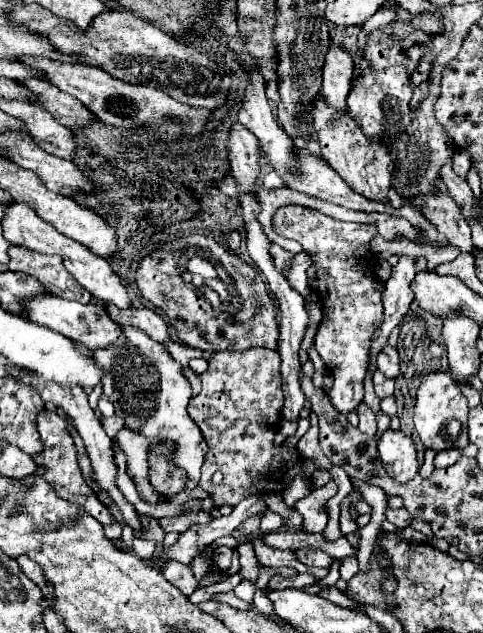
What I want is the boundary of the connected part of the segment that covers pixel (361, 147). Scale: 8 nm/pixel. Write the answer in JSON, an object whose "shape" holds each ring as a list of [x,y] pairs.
{"shape":[[[321,95],[315,101],[313,109],[313,127],[319,135],[321,143],[321,157],[331,165],[333,171],[341,175],[341,179],[359,195],[371,199],[389,203],[387,193],[391,187],[391,157],[389,149],[385,145],[379,145],[379,141],[367,141],[363,133],[359,133],[359,127],[347,113],[335,113],[335,109],[321,103]]]}

